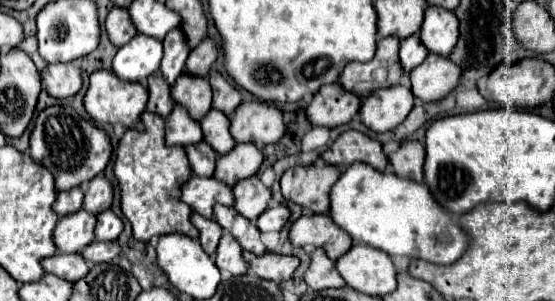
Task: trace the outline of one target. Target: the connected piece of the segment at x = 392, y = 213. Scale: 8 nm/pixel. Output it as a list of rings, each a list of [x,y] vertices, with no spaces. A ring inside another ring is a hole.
[[[362,162],[350,164],[330,190],[330,218],[350,234],[354,244],[368,244],[390,256],[420,258],[434,264],[456,262],[466,246],[466,234],[432,198],[426,184],[378,172]]]

